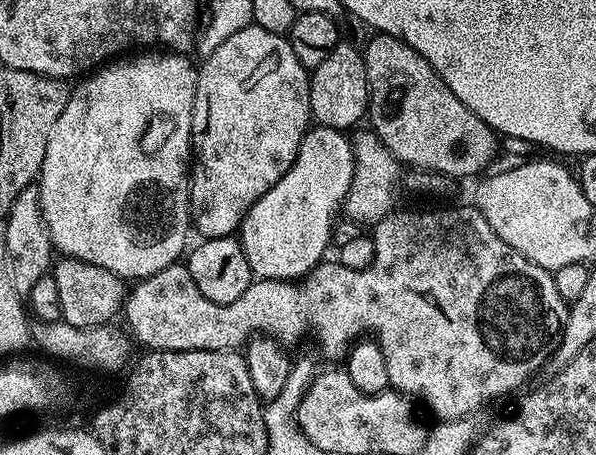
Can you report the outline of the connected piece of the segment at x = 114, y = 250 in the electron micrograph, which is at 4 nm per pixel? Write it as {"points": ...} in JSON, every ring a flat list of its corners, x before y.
{"points":[[142,51,137,55,127,56,125,59,111,60,97,71,91,72,85,79,79,80,78,86,76,84,73,86,64,111,60,111,60,119,56,119,50,132,40,174,43,221,50,233,53,248,62,257,75,257,81,261,96,263,96,267,104,267,123,279,131,279,130,277,141,279,164,271,164,267,175,264,187,252,186,232,191,232,192,229,190,220,190,167,192,164,190,132,192,131,192,107,198,86,196,65,193,65,189,61,190,59,189,56,173,51]]}

